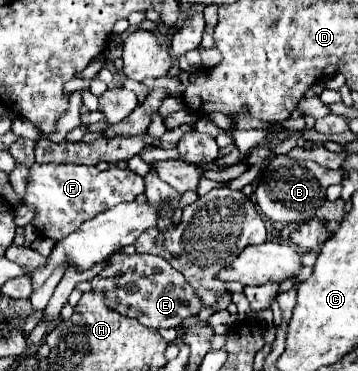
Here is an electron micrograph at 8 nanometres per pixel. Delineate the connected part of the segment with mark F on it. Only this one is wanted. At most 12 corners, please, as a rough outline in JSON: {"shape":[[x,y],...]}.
{"shape":[[34,164],[24,204],[58,242],[145,190],[110,166]]}

